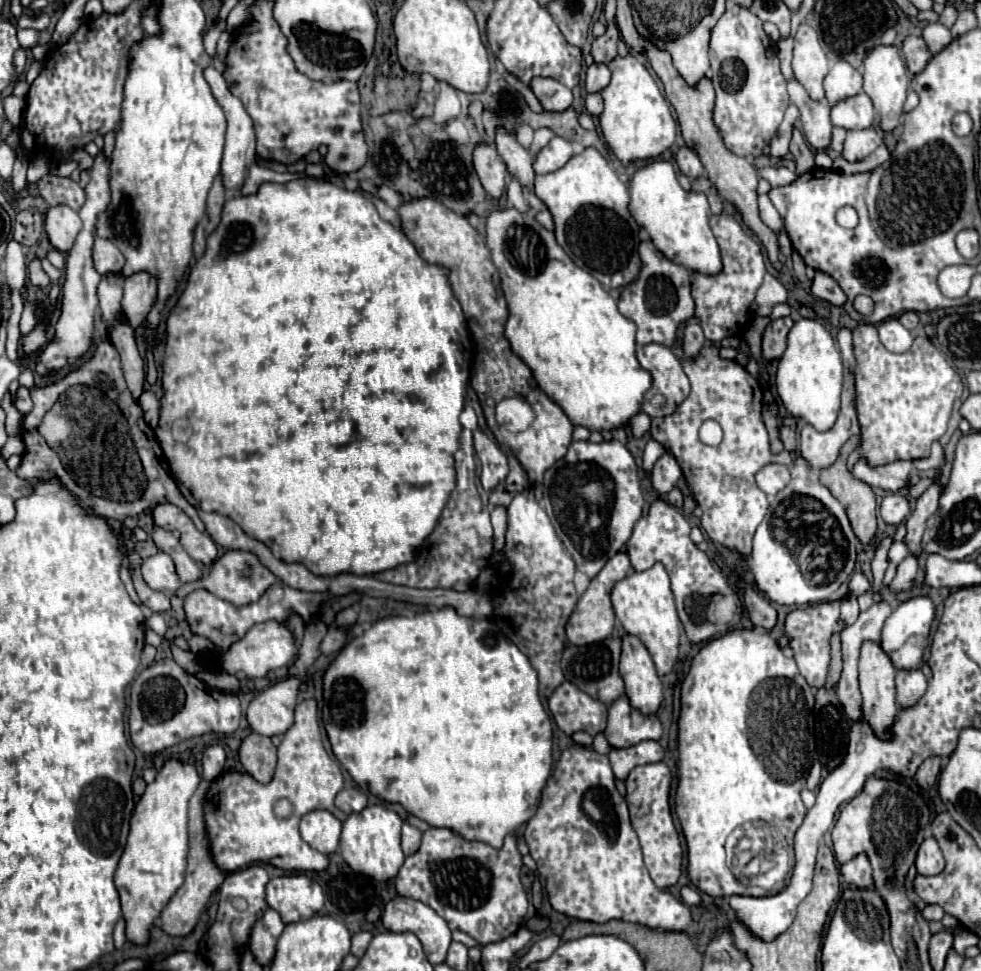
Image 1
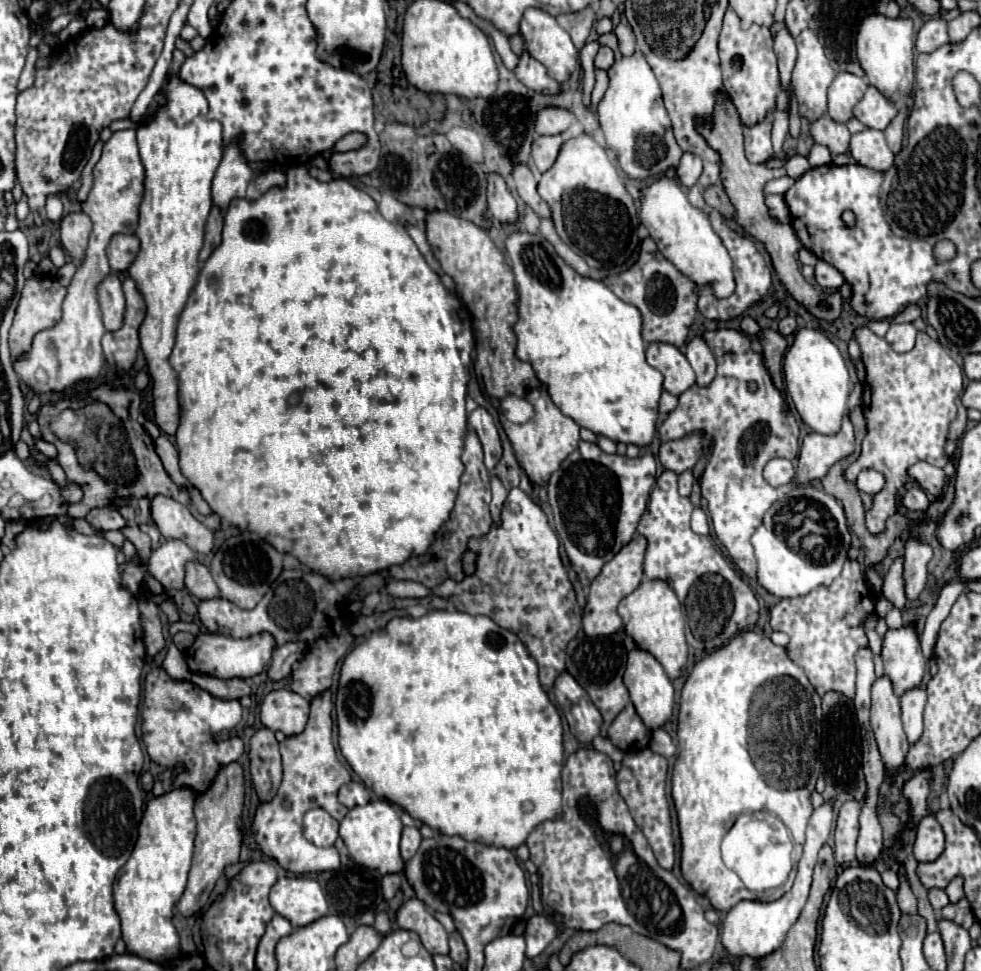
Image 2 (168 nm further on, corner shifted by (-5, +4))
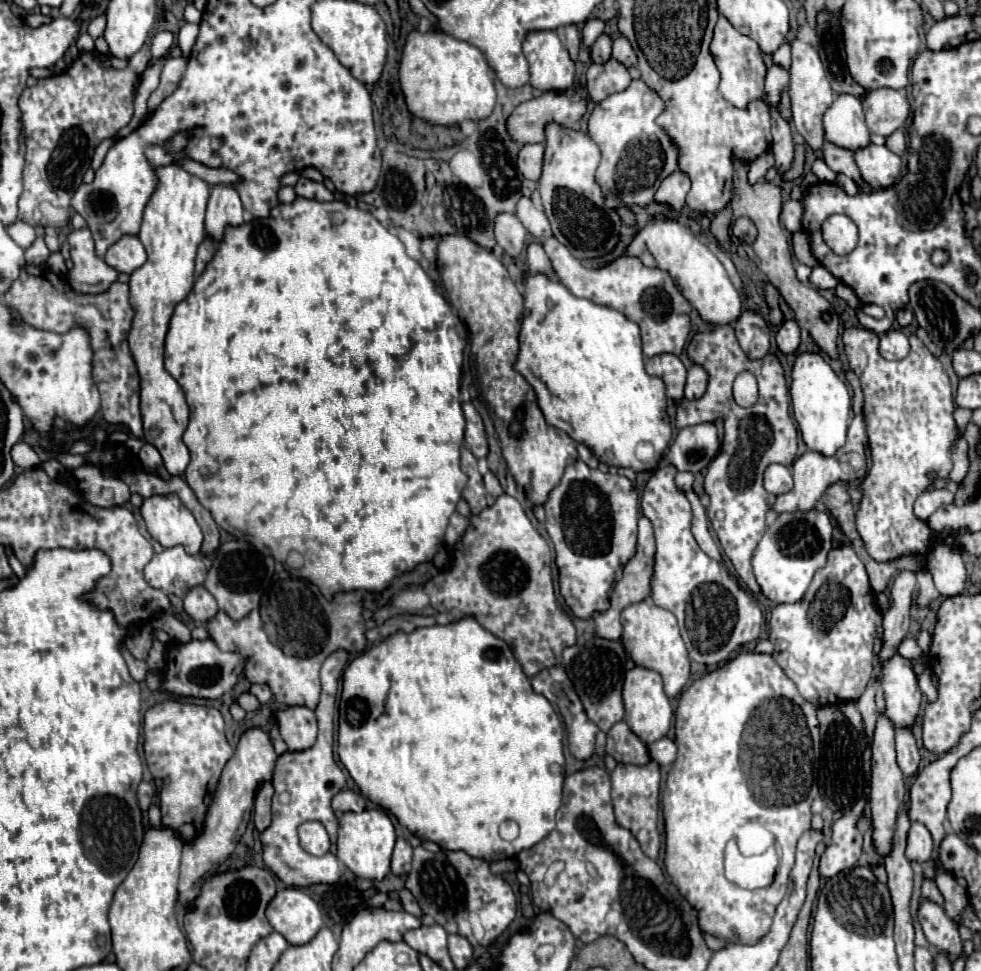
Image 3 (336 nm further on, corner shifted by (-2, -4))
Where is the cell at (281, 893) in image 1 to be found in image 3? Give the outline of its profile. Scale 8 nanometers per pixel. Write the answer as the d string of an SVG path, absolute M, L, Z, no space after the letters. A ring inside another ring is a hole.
M285 888L267 906L267 920L289 944L307 944L323 926L317 902L299 888Z

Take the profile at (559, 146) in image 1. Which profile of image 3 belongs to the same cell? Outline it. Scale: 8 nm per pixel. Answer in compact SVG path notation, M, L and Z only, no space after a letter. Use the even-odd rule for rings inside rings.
M525 144L519 150L519 158L517 158L517 168L521 170L521 174L527 180L539 180L541 176L541 164L543 164L543 144Z

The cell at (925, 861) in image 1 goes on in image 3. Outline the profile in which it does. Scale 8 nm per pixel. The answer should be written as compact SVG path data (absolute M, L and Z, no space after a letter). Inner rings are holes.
M911 822L911 828L907 832L907 858L925 864L931 858L931 850L933 840L929 830L921 822Z

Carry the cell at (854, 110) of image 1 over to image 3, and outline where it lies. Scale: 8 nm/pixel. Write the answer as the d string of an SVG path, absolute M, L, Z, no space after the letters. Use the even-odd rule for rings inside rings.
M877 88L863 96L863 110L871 134L889 136L909 118L909 100L891 88Z

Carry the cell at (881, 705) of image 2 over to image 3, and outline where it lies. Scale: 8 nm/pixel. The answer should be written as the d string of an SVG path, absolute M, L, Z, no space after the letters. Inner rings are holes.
M883 714L877 720L875 736L873 736L873 758L871 758L871 794L869 794L869 806L871 806L871 826L873 826L873 848L879 856L887 856L893 848L893 836L895 836L895 824L899 810L905 802L905 776L899 772L897 766L897 754L895 754L895 728L889 722L889 718Z

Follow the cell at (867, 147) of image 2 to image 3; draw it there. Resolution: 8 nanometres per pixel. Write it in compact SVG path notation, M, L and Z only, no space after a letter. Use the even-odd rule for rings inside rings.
M871 144L855 152L855 162L863 174L863 180L875 190L893 186L901 172L901 158L887 146Z

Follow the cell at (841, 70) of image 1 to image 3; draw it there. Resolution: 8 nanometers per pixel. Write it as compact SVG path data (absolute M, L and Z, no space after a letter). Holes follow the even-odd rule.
M841 94L835 98L831 108L823 116L823 126L825 140L839 148L855 152L871 144L861 100L851 94Z

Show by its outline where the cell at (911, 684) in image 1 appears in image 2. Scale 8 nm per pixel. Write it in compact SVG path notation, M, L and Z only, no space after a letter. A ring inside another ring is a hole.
M922 686L910 688L900 696L902 702L902 722L908 742L914 744L922 734L922 712L926 706L926 690Z

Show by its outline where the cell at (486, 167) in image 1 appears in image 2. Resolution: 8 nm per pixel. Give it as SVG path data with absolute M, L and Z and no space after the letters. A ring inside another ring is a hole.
M498 172L488 174L488 210L498 222L516 222L518 220L518 210L516 210L516 200L508 190L508 184L504 176Z

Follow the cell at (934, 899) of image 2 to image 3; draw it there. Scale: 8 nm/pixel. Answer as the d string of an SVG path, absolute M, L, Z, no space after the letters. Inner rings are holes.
M923 880L921 896L923 896L923 898L929 898L929 900L935 900L939 906L943 906L945 902L943 896L941 896L941 892L939 892L939 888L935 886L933 880Z

